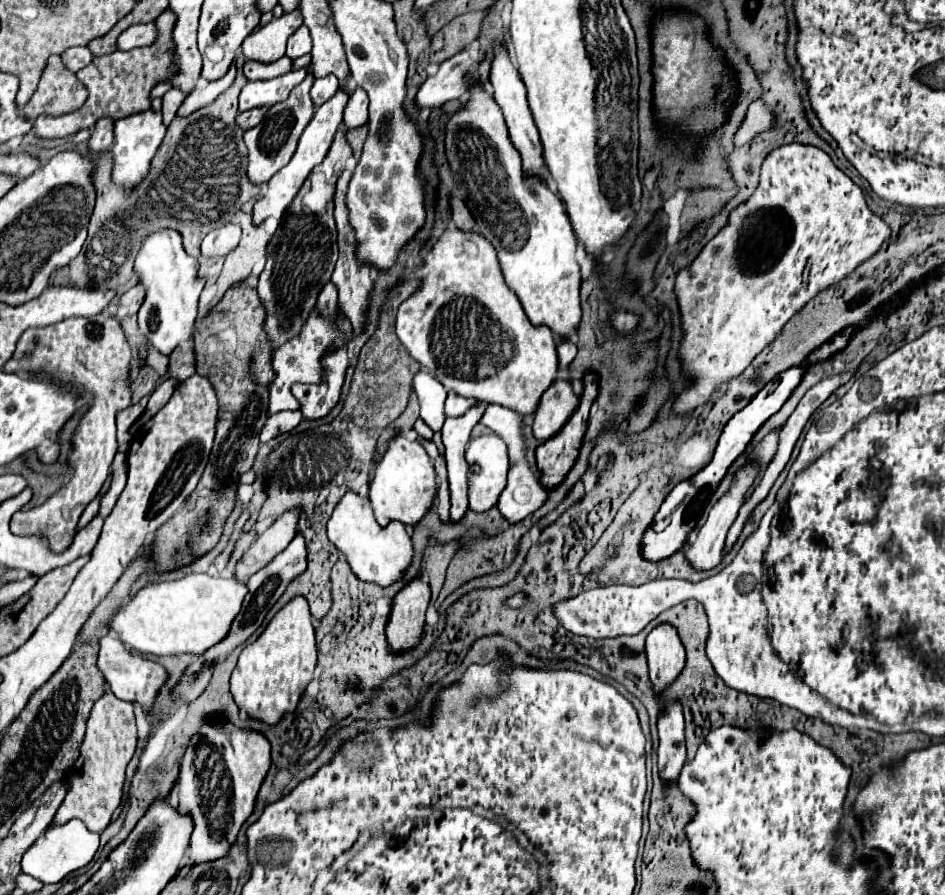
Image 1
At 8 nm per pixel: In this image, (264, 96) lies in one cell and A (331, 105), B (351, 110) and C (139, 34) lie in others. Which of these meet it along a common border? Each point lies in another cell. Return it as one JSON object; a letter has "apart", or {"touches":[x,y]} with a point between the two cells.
{"A":"apart","B":"apart","C":"apart"}

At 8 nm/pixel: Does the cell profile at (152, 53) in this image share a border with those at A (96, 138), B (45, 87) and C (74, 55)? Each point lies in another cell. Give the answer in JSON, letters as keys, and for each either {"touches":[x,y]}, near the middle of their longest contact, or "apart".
{"A":{"touches":[101,119]},"B":{"touches":[75,109]},"C":{"touches":[85,65]}}

